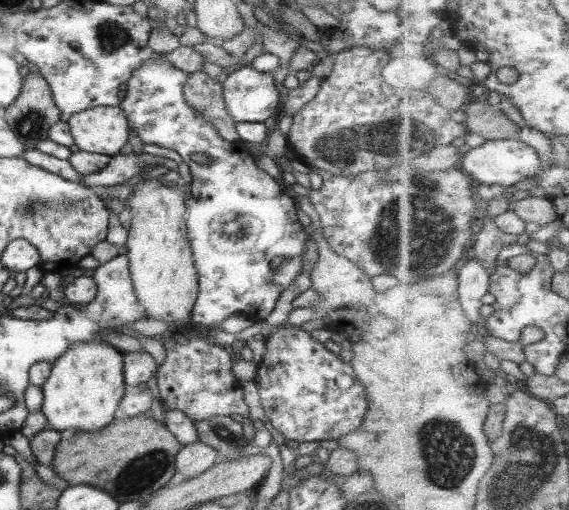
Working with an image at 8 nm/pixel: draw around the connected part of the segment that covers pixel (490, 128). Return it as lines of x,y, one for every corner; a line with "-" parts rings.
471,103
467,107
465,126
468,131
487,139
519,139
520,125
513,123
496,105

